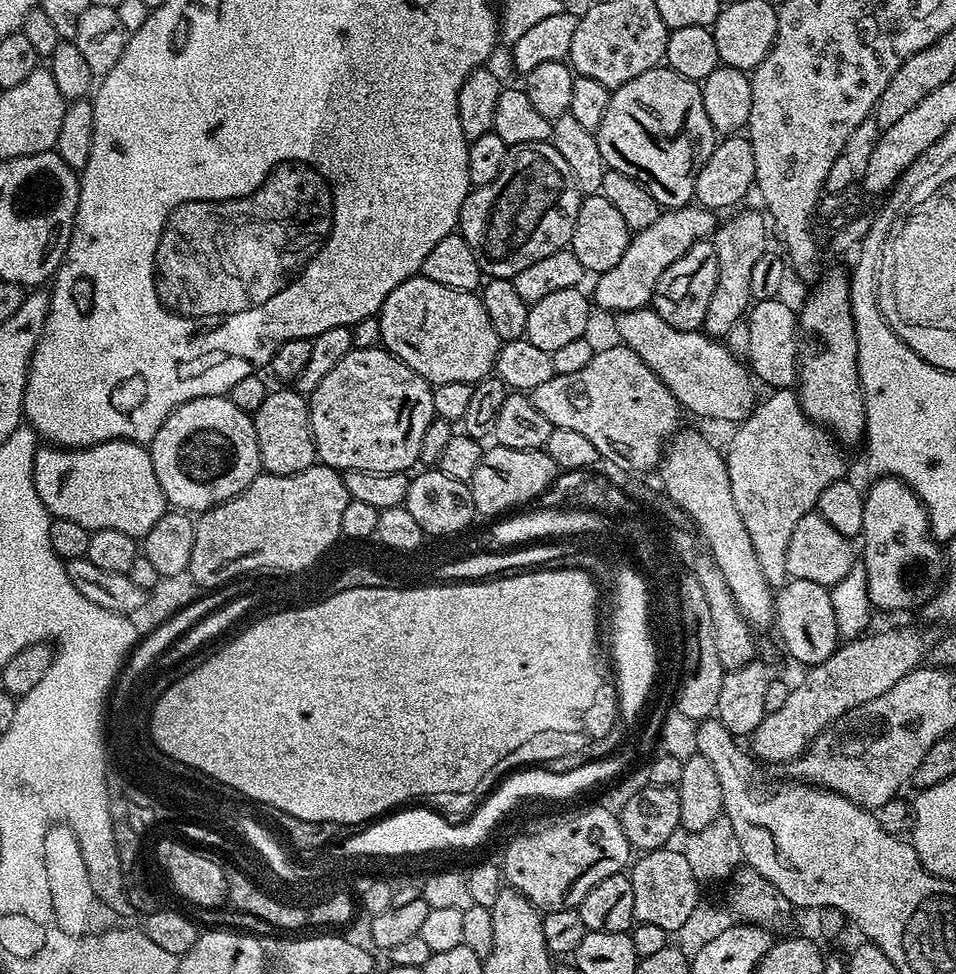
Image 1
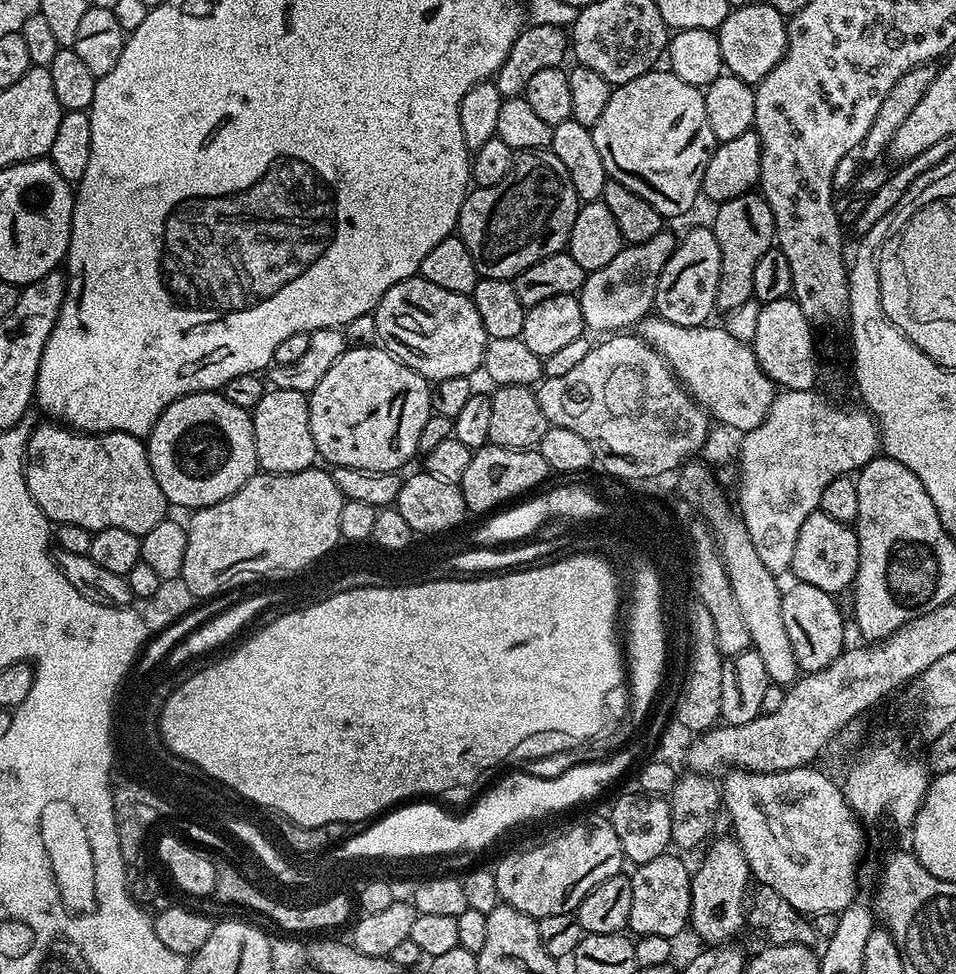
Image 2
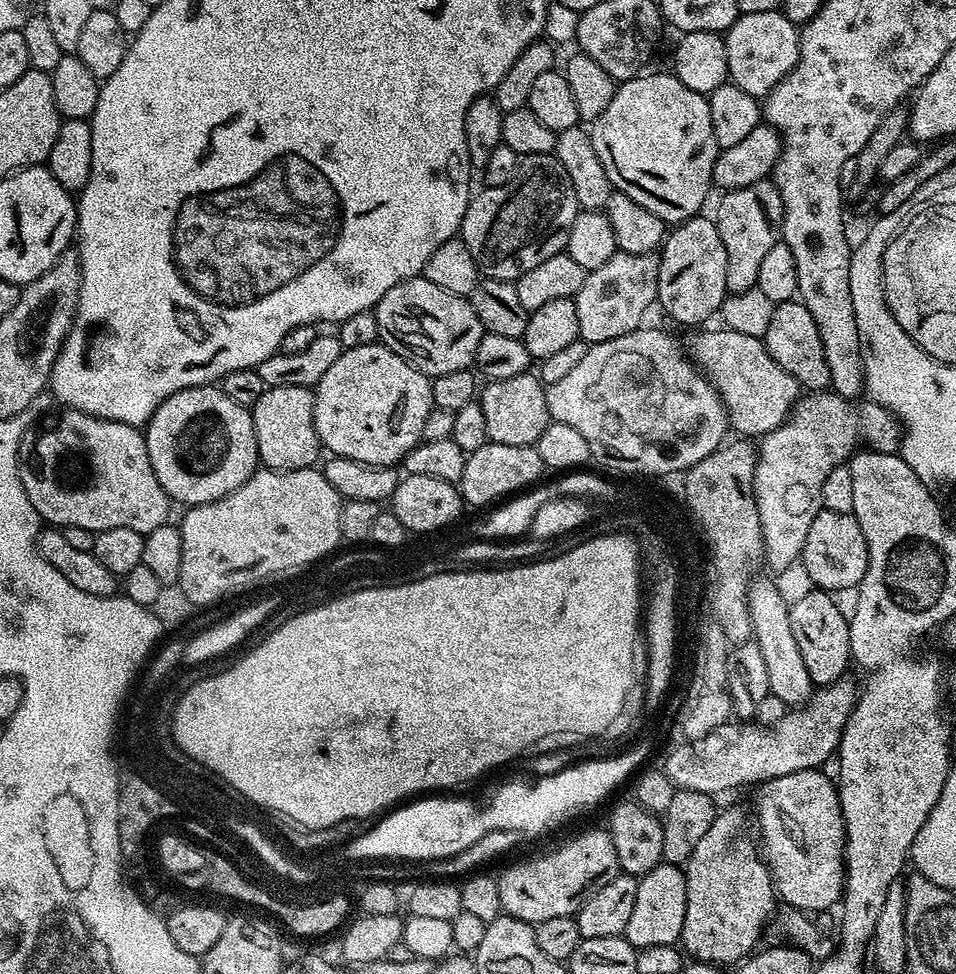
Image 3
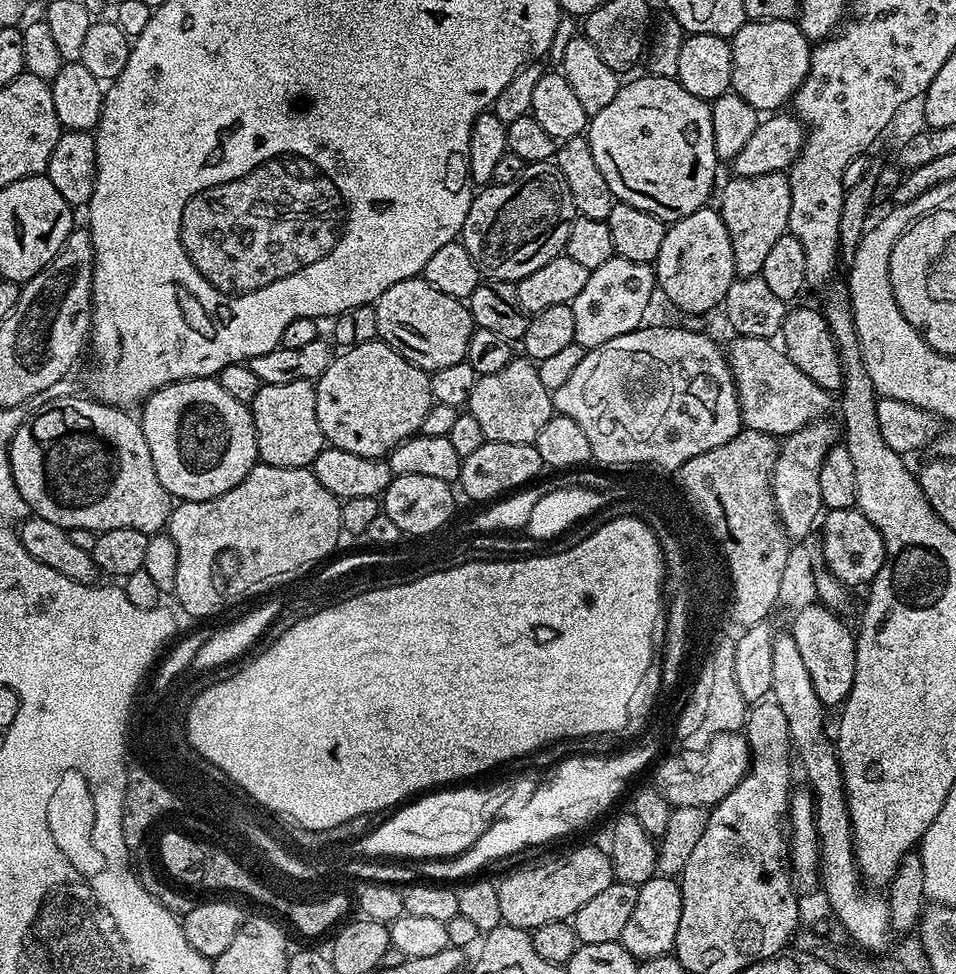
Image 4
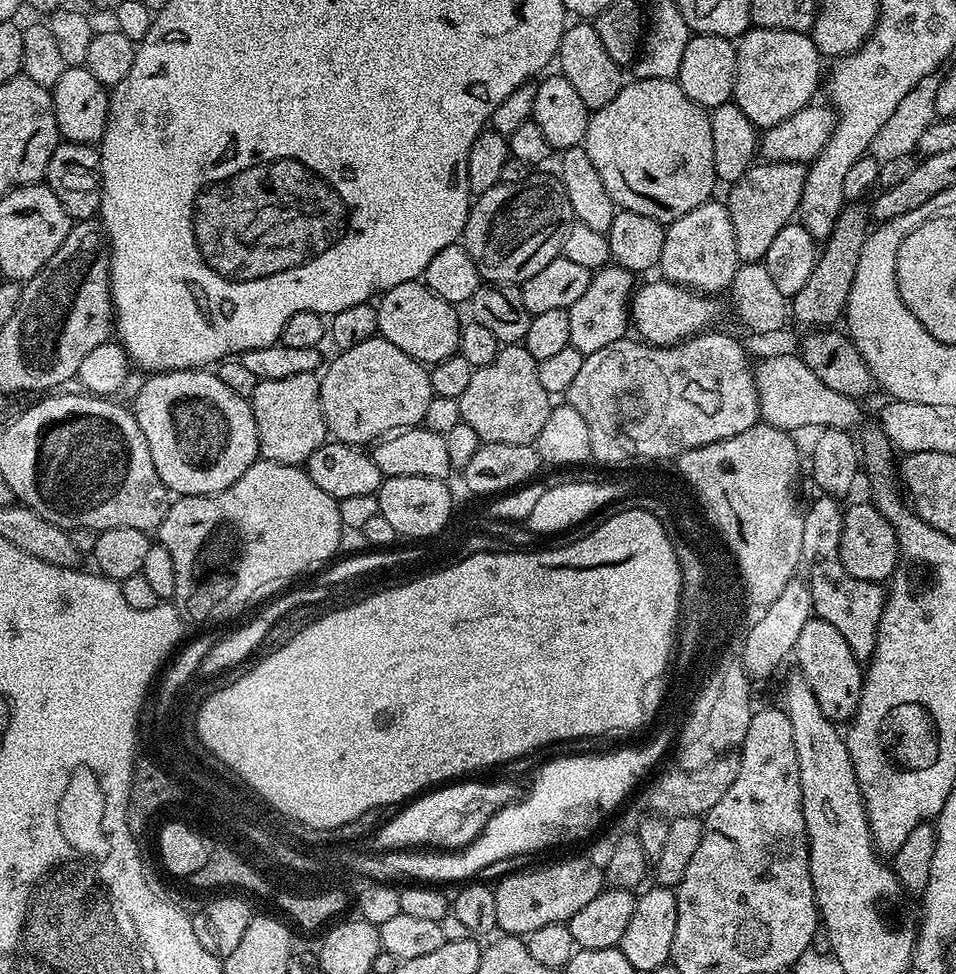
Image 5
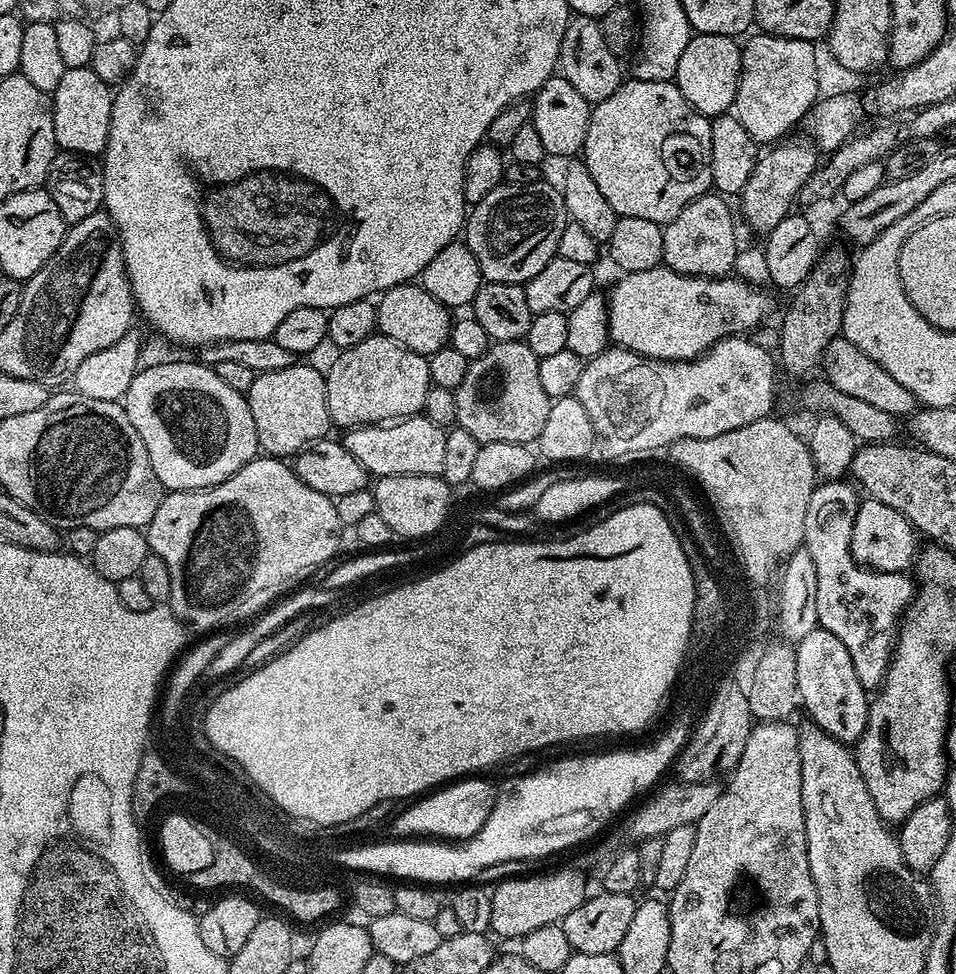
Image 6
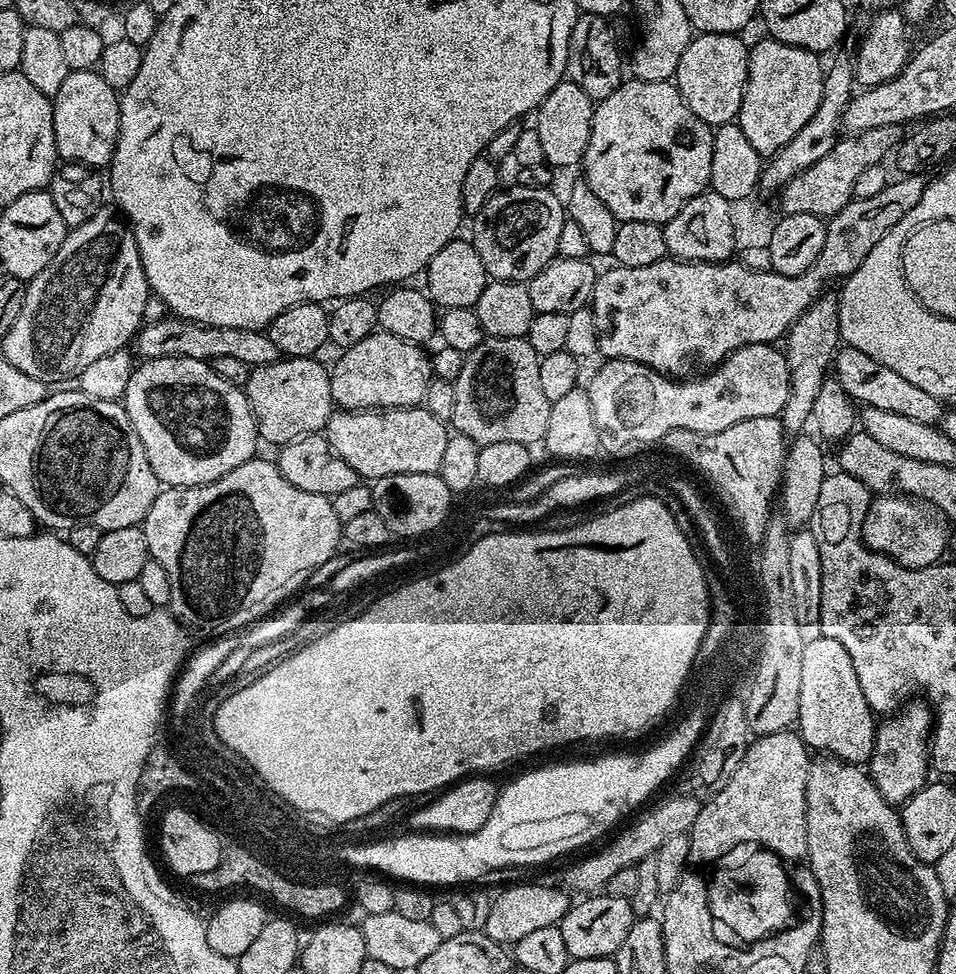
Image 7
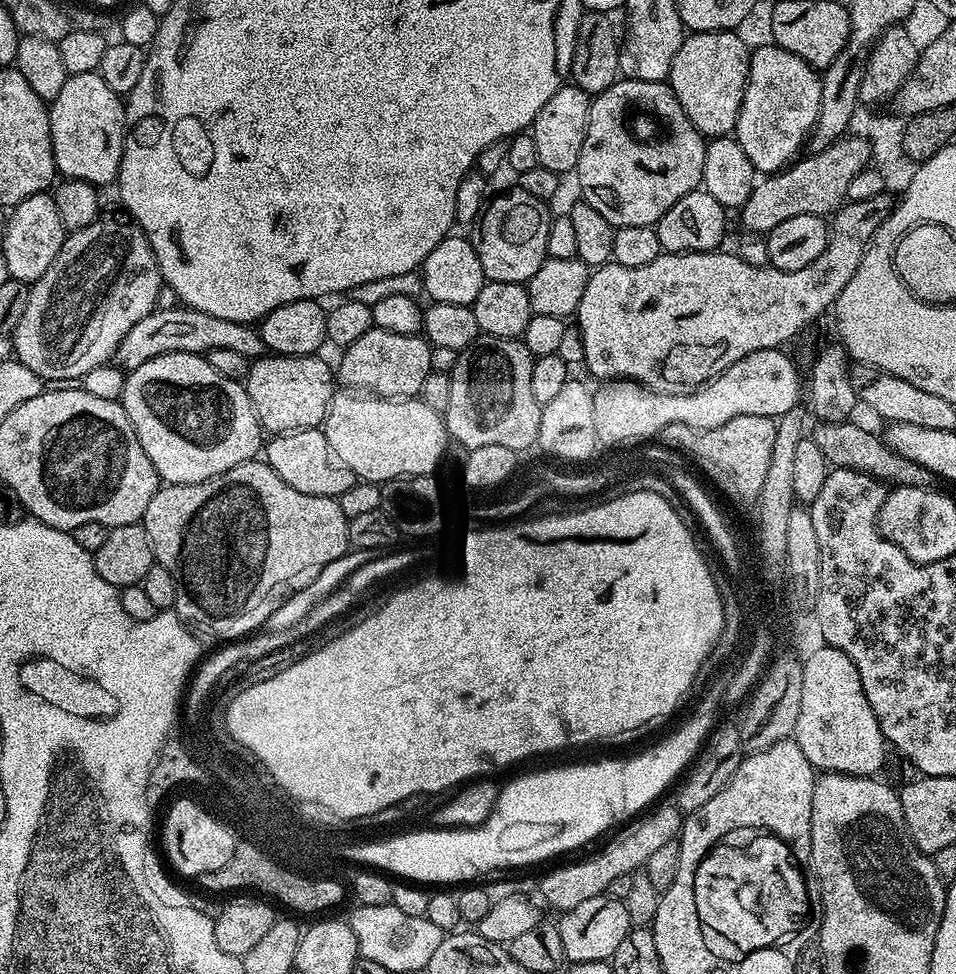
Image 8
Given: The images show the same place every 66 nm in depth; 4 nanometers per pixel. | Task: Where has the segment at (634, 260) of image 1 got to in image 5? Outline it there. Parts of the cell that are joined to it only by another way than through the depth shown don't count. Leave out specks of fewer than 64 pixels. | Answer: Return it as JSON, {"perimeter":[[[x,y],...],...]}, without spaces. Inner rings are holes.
{"perimeter":[[[605,266],[593,275],[590,286],[586,286],[582,298],[567,308],[570,318],[570,346],[581,354],[589,356],[610,342],[625,339],[630,332],[630,305],[634,291],[633,273],[624,268]]]}

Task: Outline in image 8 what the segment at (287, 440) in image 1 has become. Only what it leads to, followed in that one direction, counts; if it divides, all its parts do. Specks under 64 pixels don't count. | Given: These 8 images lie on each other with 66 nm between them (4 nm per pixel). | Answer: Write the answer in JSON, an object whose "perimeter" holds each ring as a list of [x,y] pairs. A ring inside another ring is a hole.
{"perimeter":[[[265,354],[249,363],[248,374],[242,383],[248,392],[250,406],[254,406],[254,414],[265,433],[297,432],[303,428],[320,428],[323,425],[328,403],[334,395],[334,368],[320,359],[319,355]]]}

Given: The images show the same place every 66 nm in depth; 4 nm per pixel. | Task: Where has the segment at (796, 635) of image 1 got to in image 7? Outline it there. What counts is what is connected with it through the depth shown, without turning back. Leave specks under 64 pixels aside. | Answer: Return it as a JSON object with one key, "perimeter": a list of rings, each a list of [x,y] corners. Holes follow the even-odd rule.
{"perimeter":[[[813,636],[802,653],[802,690],[796,715],[798,735],[809,749],[817,748],[817,753],[835,756],[847,764],[863,765],[872,759],[877,717],[866,702],[866,694],[862,694],[862,686],[858,686],[850,654],[834,638]]]}

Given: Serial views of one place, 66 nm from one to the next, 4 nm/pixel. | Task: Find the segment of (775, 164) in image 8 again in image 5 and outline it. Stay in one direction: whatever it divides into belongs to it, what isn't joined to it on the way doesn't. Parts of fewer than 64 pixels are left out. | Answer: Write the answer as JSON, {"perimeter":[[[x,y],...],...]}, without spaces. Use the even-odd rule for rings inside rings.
{"perimeter":[[[752,26],[735,45],[736,81],[732,100],[755,128],[763,130],[778,126],[778,122],[790,118],[790,114],[798,114],[798,110],[813,103],[815,96],[812,95],[822,84],[822,57],[809,33]]]}

